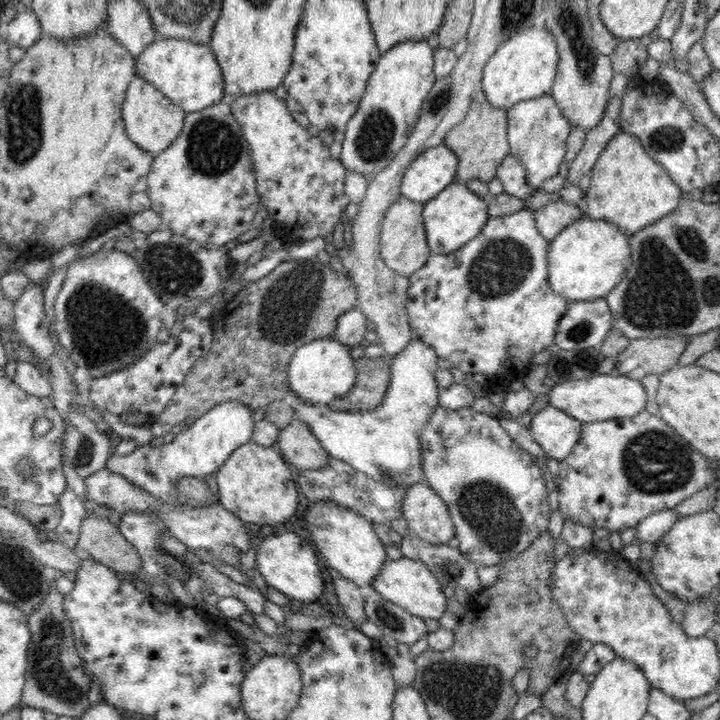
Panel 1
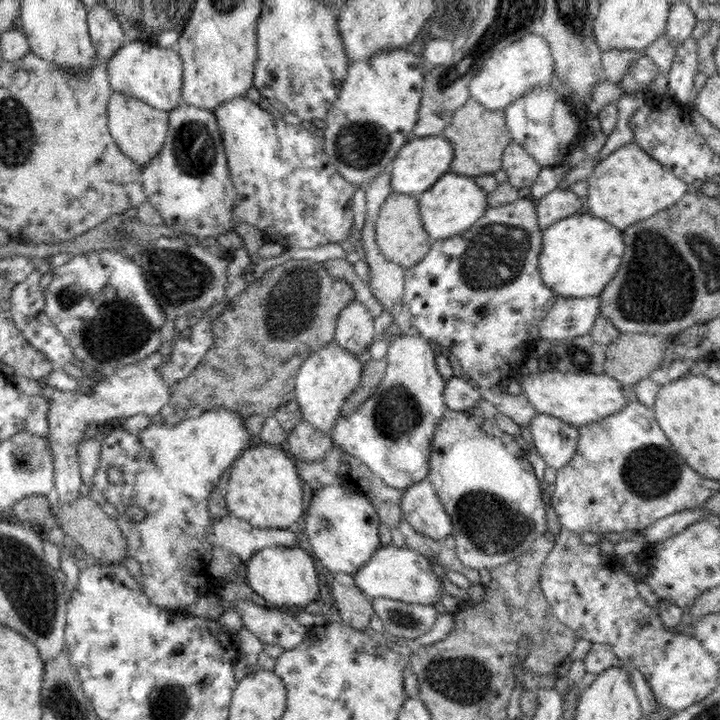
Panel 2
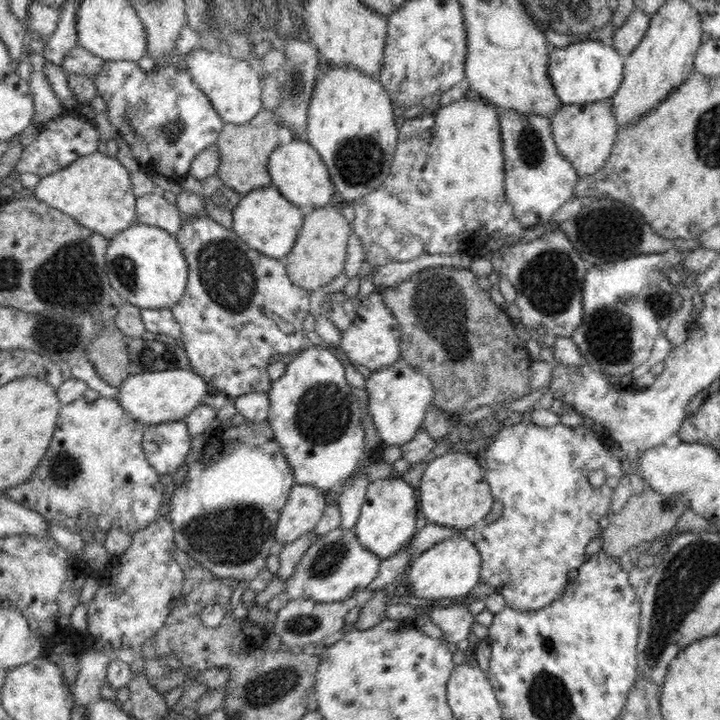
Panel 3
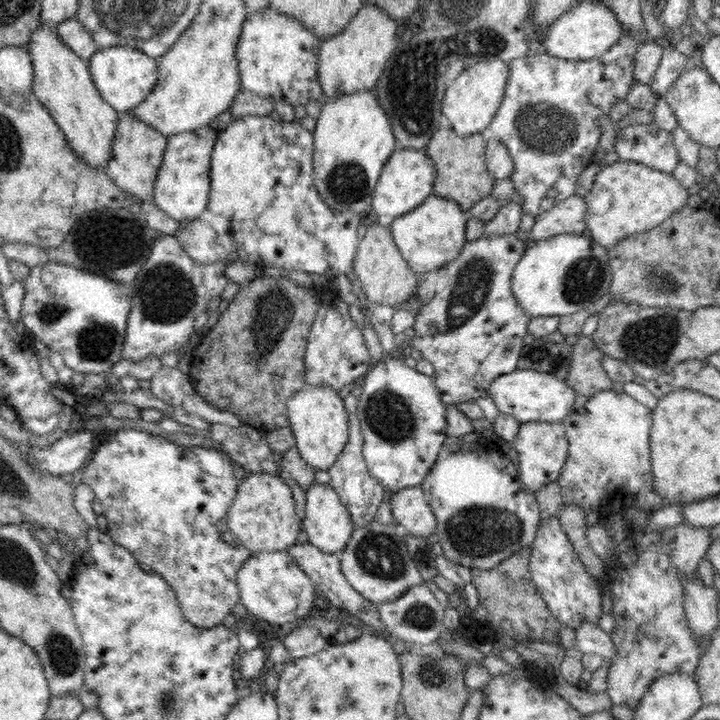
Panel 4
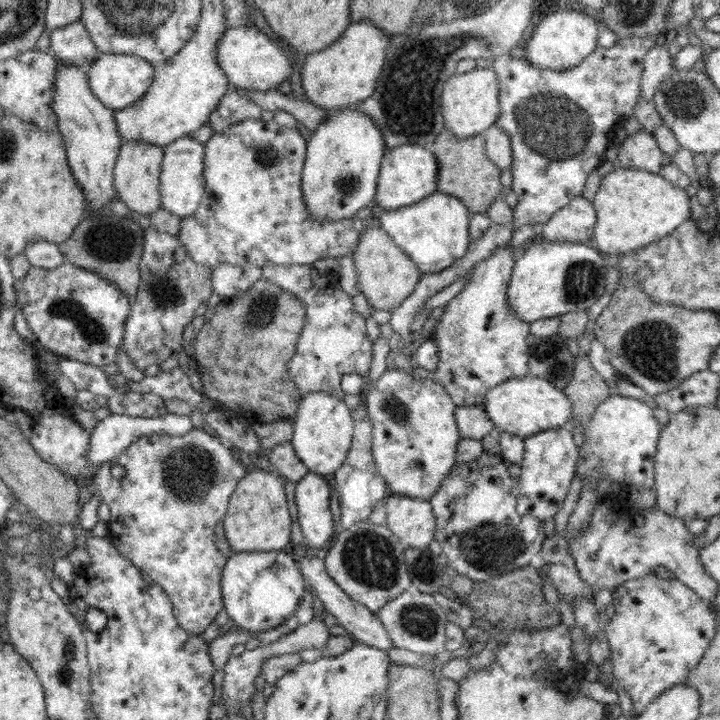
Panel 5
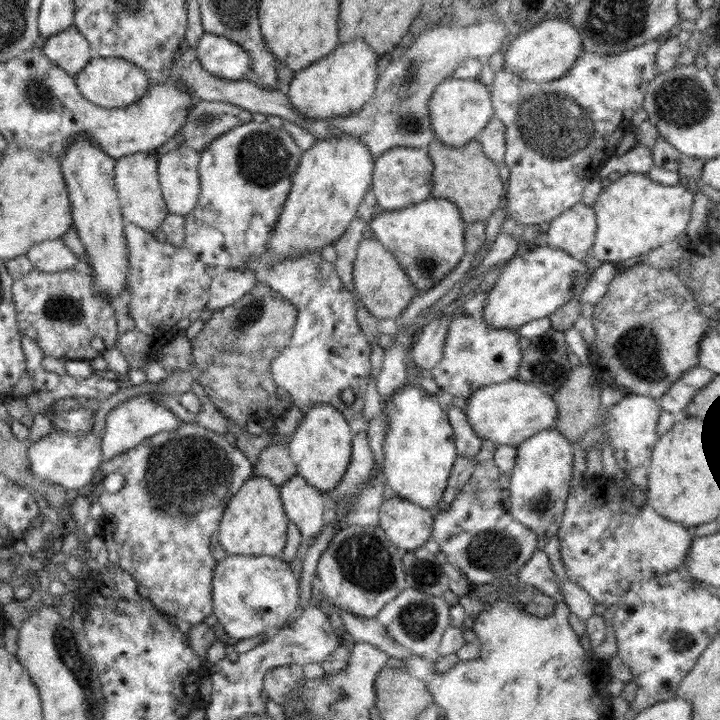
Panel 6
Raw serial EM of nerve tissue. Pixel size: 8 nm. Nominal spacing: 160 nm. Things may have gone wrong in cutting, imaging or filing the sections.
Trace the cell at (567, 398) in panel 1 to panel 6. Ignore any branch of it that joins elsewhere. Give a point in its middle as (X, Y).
(509, 413)

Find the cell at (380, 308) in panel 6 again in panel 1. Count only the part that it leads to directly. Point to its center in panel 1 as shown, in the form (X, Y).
(404, 247)

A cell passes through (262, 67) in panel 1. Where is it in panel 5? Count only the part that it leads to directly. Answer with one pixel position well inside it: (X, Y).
(186, 90)

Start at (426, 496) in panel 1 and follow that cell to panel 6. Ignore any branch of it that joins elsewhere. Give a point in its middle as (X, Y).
(408, 526)

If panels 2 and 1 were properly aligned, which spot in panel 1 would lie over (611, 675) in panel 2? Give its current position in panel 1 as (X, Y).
(612, 678)

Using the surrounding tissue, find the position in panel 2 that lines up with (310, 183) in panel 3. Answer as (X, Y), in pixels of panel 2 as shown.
(404, 175)

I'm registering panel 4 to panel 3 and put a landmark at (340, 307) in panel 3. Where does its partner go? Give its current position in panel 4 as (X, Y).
(368, 313)

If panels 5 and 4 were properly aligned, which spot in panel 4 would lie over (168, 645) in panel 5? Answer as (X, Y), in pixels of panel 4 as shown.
(174, 640)

